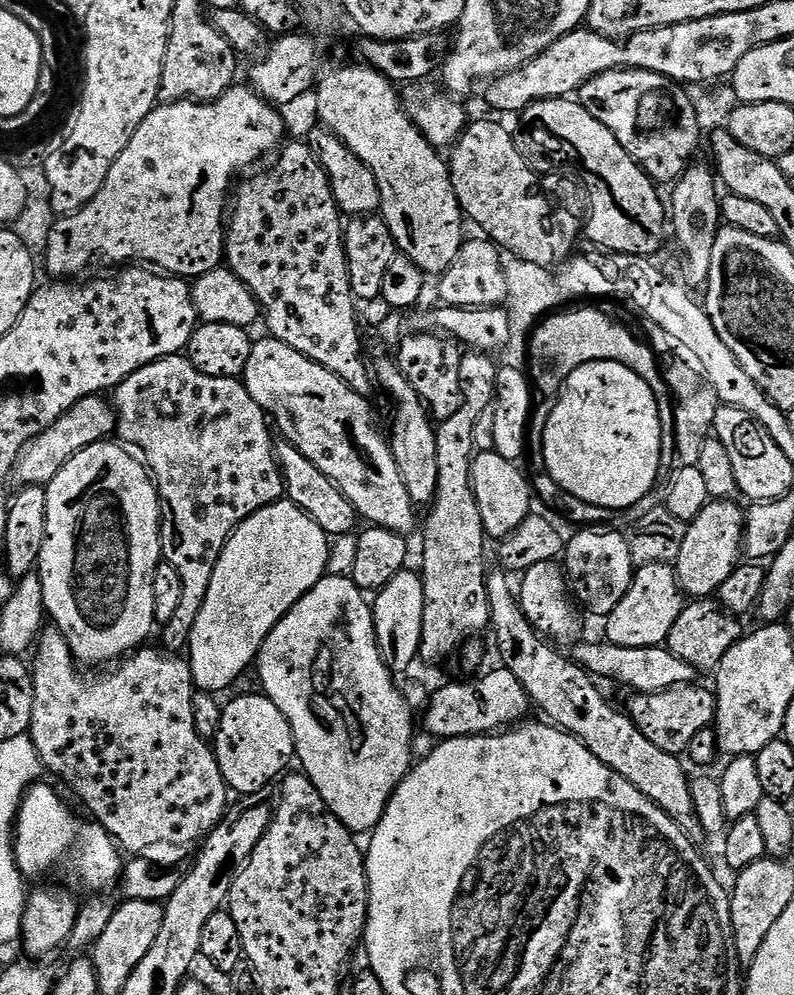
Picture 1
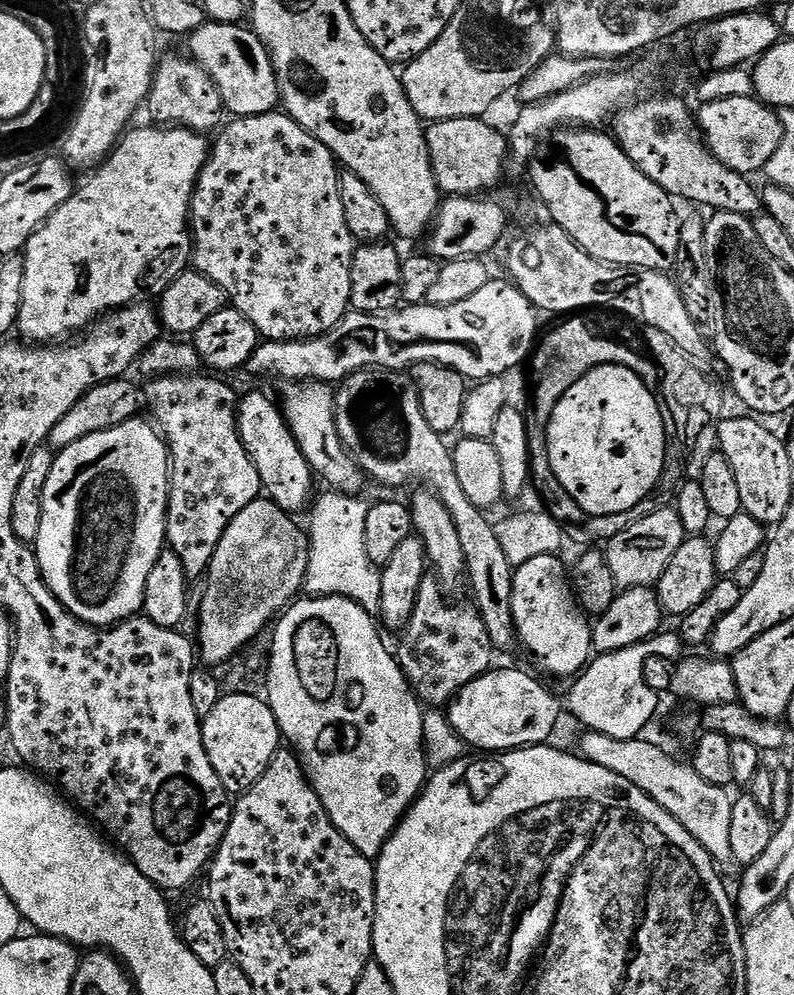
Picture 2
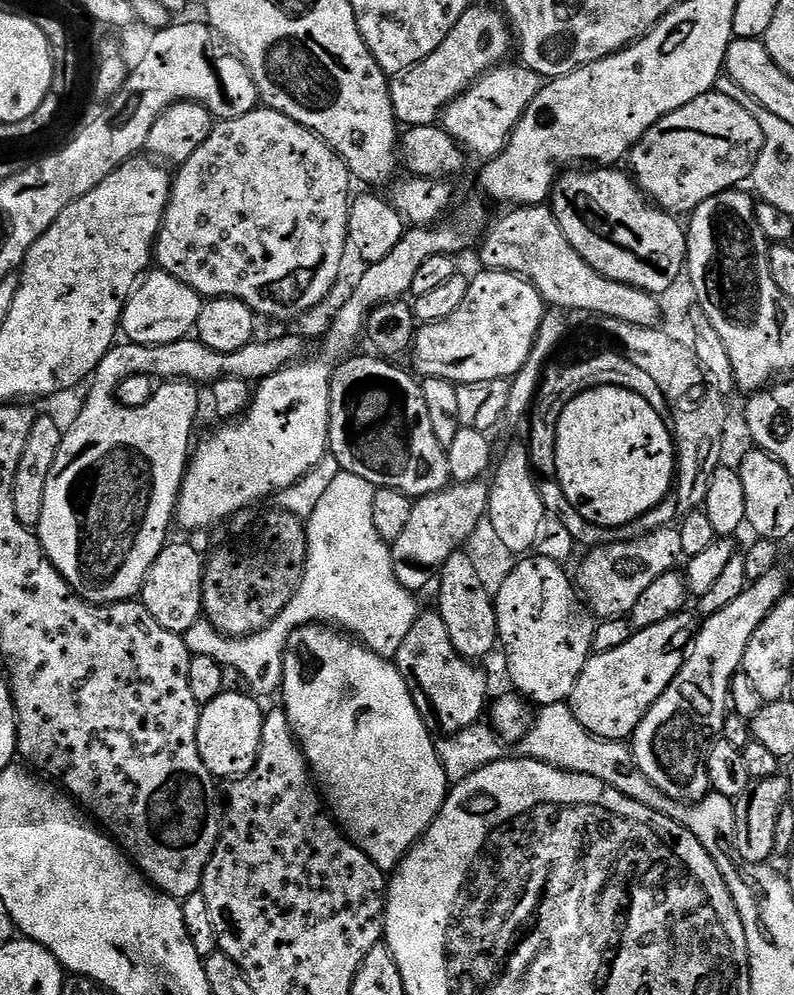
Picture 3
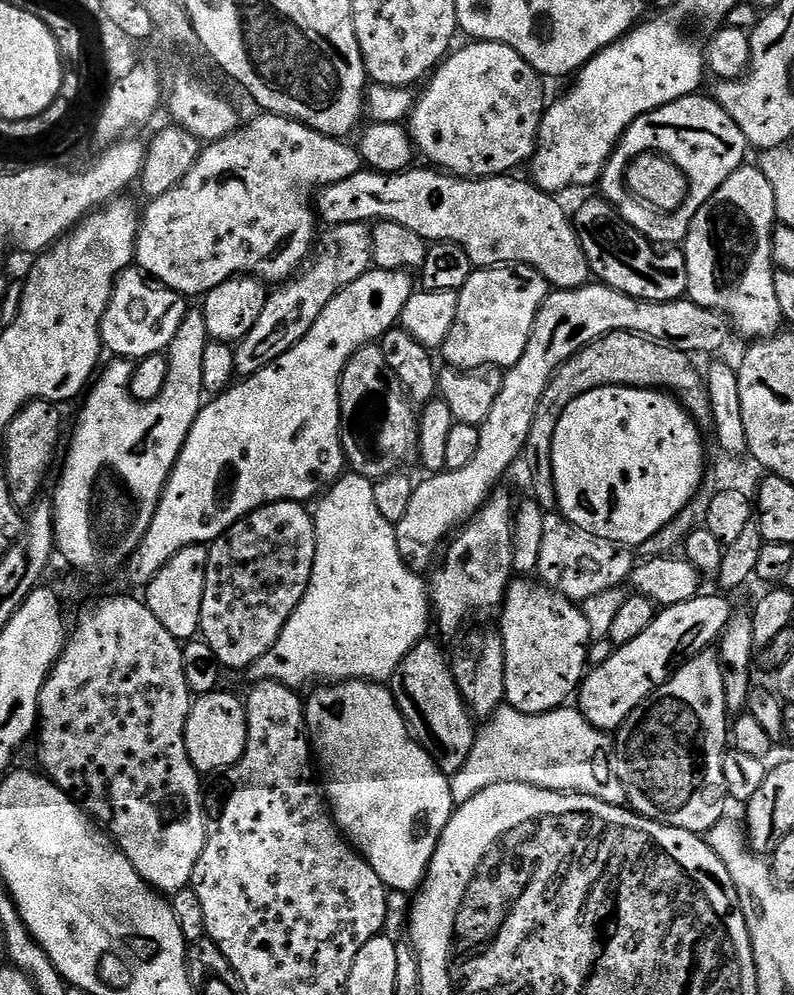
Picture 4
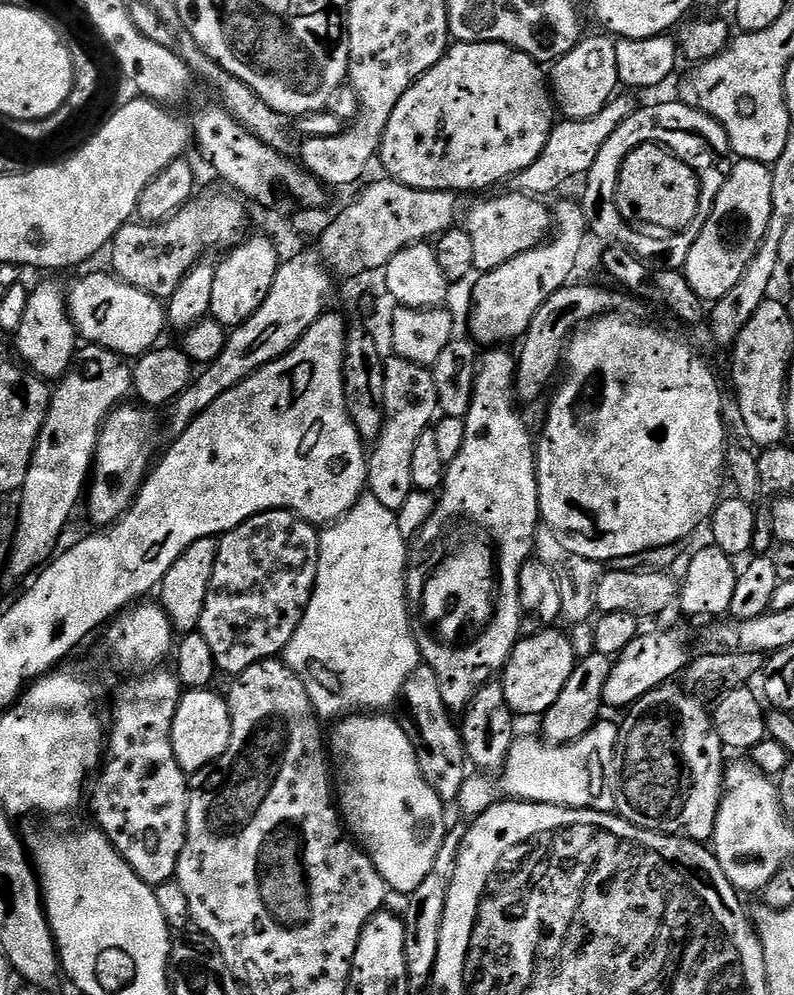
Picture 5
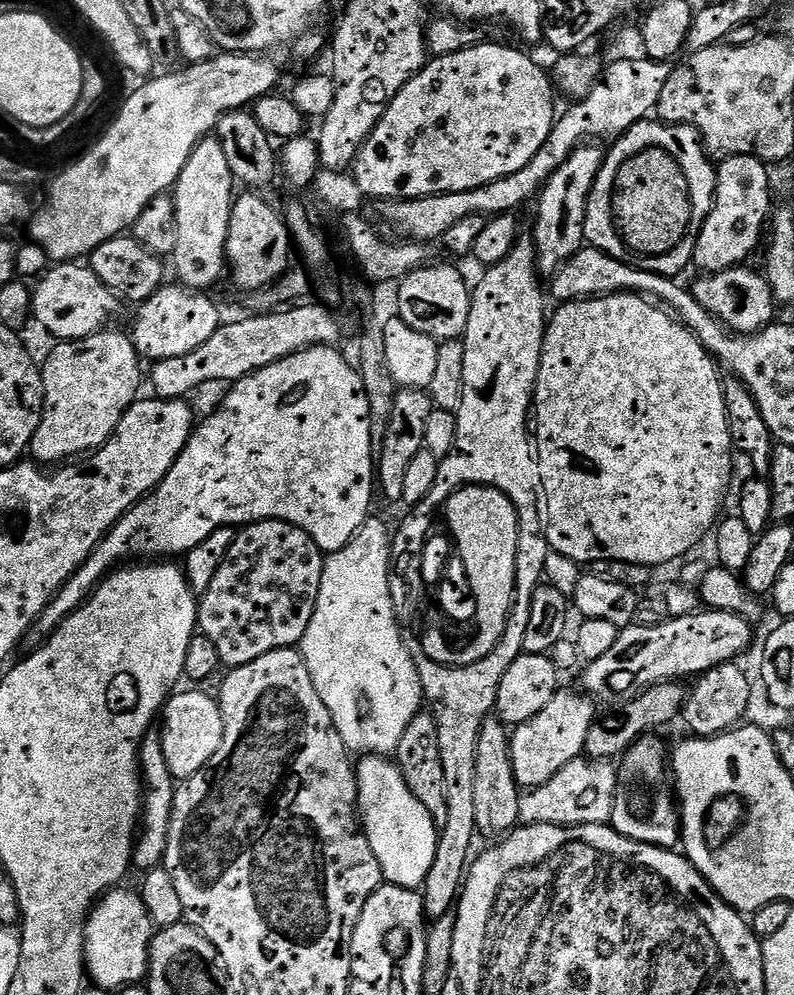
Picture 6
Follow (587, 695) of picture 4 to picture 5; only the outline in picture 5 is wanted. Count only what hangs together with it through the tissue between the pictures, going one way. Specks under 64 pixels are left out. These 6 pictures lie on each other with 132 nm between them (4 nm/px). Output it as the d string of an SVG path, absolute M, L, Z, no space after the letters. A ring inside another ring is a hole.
M666 630L652 634L643 633L620 653L613 663L612 670L603 689L603 703L619 710L631 707L650 690L669 683L670 678L676 677L687 667L690 659L688 640L680 630Z

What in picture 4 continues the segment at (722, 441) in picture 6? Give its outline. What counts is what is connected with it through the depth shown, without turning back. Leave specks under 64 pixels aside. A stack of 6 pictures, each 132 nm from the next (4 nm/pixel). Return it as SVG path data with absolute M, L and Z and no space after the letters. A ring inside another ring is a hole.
M609 386L583 392L566 406L552 429L555 507L574 526L617 546L638 546L646 538L654 538L705 483L704 440L700 432L701 425L689 416L679 400L663 390Z

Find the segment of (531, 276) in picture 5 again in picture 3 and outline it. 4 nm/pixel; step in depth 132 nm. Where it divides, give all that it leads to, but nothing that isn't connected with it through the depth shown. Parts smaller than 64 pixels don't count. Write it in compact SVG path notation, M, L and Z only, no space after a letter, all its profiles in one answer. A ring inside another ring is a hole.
M480 270L468 281L466 298L450 318L439 320L433 324L420 324L416 329L410 345L412 352L411 371L420 378L442 378L451 384L473 384L487 380L508 380L530 358L530 350L534 346L534 338L538 334L538 326L546 314L544 299L534 290L534 286L521 276L512 272L493 272Z

